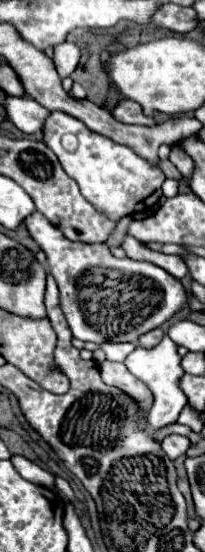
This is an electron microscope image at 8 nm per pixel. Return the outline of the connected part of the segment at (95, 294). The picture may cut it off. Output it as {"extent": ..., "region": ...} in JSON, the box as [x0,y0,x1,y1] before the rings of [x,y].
{"extent":[23,210,187,342],"region":[[[37,210],[23,224],[45,252],[47,268],[59,286],[61,310],[73,336],[83,342],[137,342],[141,334],[161,326],[187,304],[181,280],[151,262],[115,258],[105,244],[73,242]]]}

